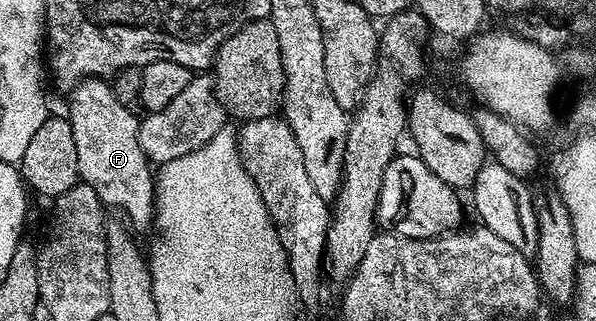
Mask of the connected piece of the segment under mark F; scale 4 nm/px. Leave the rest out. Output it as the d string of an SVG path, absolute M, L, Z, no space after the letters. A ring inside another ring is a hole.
M86 77L80 80L78 84L72 86L67 100L69 105L67 118L74 131L74 147L78 150L79 180L96 191L103 206L109 210L121 209L125 213L123 216L127 224L133 230L144 229L147 225L149 228L154 221L154 169L142 151L142 143L138 143L140 117L132 114L133 110L129 106L118 103L111 84L98 77Z

